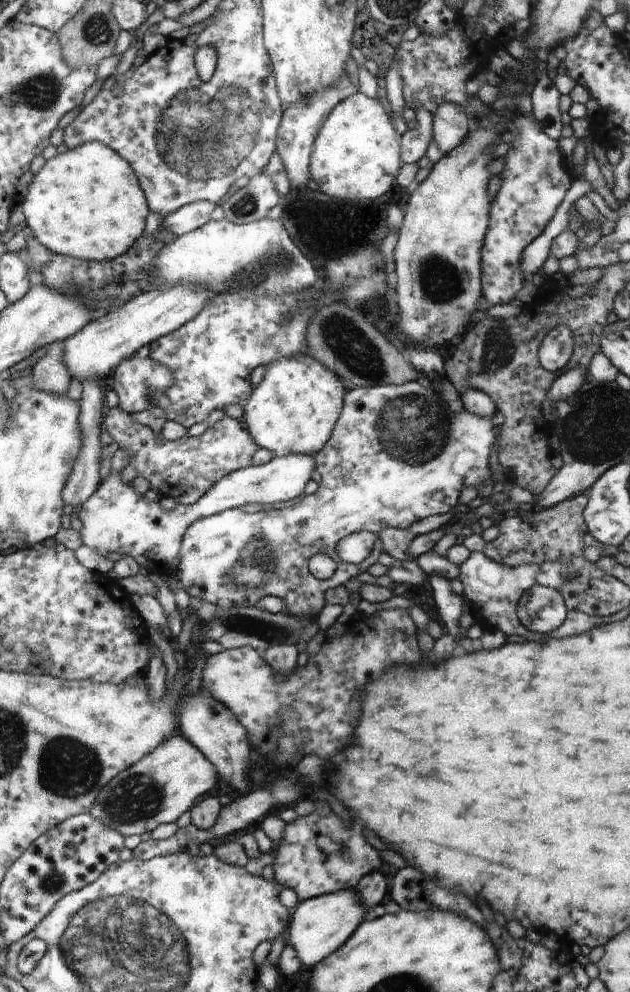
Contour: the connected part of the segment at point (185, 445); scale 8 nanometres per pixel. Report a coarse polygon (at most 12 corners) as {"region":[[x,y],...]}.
{"region":[[106,408],[103,431],[134,454],[149,494],[191,505],[259,448],[228,415],[200,436],[156,444]]}

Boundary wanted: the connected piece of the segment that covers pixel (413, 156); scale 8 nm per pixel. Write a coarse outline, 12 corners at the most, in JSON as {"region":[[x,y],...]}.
{"region":[[415,111],[418,126],[400,138],[403,164],[425,156],[433,137],[432,114]]}

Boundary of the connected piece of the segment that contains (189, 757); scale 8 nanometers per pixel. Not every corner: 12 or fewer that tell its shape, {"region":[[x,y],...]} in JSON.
{"region":[[179,733],[100,790],[121,835],[176,822],[216,768]]}

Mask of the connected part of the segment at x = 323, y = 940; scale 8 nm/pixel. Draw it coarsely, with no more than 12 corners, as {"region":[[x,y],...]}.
{"region":[[355,890],[295,903],[287,942],[316,967],[366,919]]}

